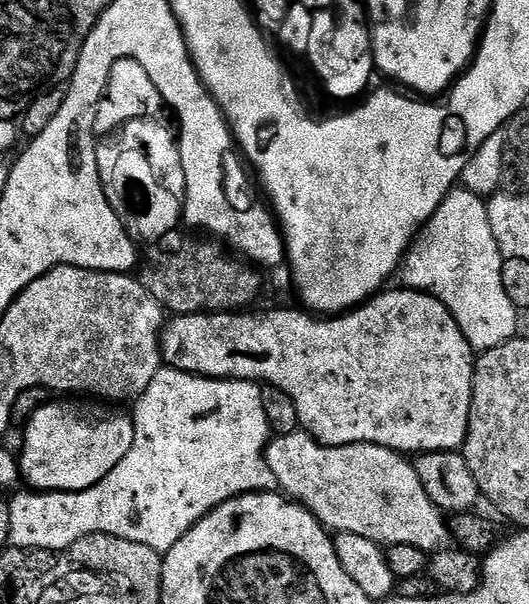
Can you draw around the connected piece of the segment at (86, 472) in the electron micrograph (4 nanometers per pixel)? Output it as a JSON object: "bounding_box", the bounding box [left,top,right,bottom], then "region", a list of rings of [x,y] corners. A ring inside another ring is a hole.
{"bounding_box":[18,400,132,492],"region":[[[58,400],[42,406],[26,422],[26,431],[22,434],[22,455],[18,458],[18,466],[22,469],[22,478],[29,489],[34,492],[76,492],[87,490],[112,470],[118,459],[130,447],[132,426],[129,421],[117,418],[110,410],[101,410],[101,405],[77,406],[74,400]]]}

